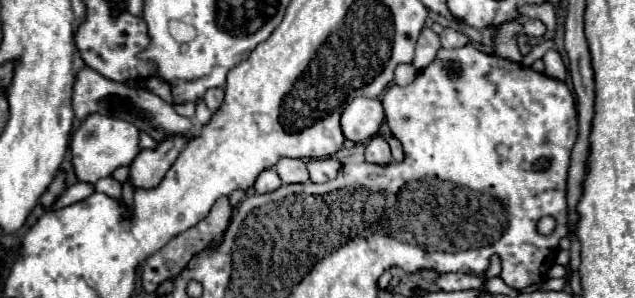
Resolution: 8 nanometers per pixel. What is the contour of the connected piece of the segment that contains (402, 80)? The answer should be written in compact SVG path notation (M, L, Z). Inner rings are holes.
M399 65L395 69L395 83L397 85L409 85L417 77L417 69L413 65Z

